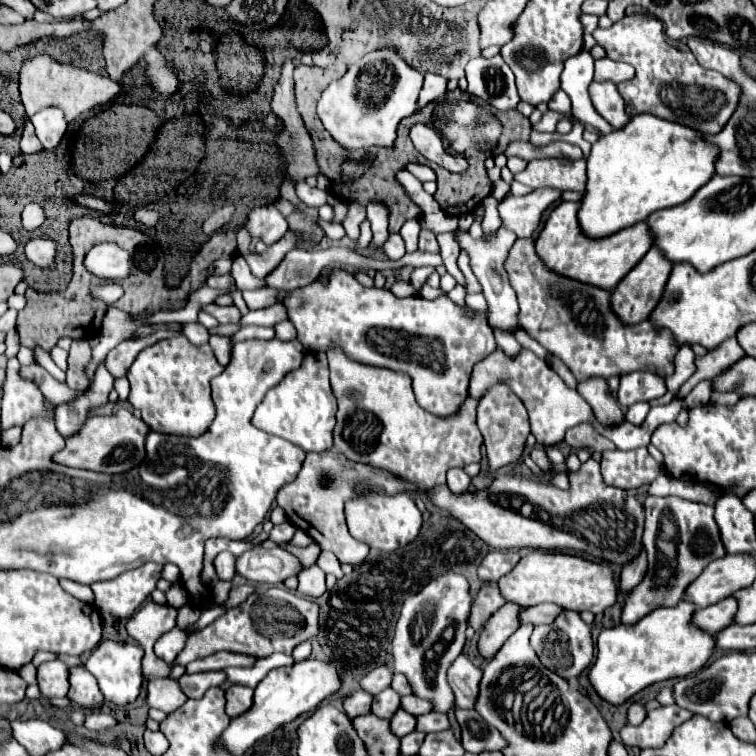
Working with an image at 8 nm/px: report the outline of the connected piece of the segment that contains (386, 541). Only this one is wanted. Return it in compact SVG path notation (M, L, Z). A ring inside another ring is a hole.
M367 493L359 495L345 505L345 517L351 535L357 541L367 543L371 549L379 551L395 551L407 543L411 543L421 529L421 511L417 509L415 501L401 493L401 495L385 495L385 493Z

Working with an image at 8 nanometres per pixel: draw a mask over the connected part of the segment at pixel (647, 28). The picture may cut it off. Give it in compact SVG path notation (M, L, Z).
M625 15L609 29L597 29L593 37L607 51L609 59L635 67L635 77L617 85L621 97L627 103L629 117L651 113L661 119L685 123L707 135L715 135L733 115L741 95L739 85L725 79L717 71L703 69L691 53L683 53L671 47L663 33L663 23L653 15Z

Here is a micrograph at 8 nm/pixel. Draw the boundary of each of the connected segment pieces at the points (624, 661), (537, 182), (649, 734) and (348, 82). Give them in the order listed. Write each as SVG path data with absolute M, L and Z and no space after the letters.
M681 601L675 607L659 607L635 625L615 625L601 631L599 653L589 671L595 691L609 703L621 705L651 683L685 677L699 671L715 651L715 635L691 623L695 603Z
M561 159L529 161L525 171L515 173L513 179L531 189L557 187L561 191L583 191L585 189L585 159L579 159L579 161L561 161Z
M667 705L659 709L647 712L645 720L639 727L623 727L621 739L625 745L639 745L641 749L659 748L665 745L673 729L687 721L691 717L689 711L677 707L677 705Z
M385 45L353 63L341 79L333 81L323 91L317 115L333 139L347 149L371 145L391 147L397 137L399 121L419 109L417 95L421 91L423 77L425 73L421 69L405 63L395 45Z

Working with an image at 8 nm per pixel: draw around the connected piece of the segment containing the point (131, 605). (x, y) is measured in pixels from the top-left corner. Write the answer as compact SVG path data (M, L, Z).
M145 563L133 571L117 575L117 579L97 581L91 585L95 591L95 605L109 611L119 619L129 619L137 607L151 595L161 577L161 565Z

